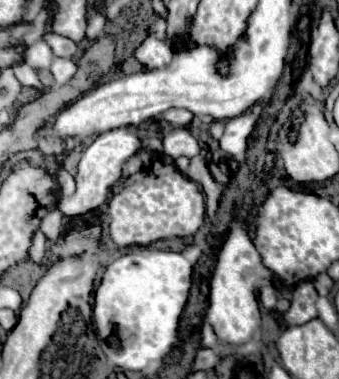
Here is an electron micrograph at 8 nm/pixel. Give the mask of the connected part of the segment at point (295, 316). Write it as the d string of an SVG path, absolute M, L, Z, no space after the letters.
M301 281L301 285L297 285L293 289L293 299L291 299L289 311L283 315L285 323L291 327L291 325L305 325L311 319L317 319L317 309L315 309L317 297L319 295L317 295L313 283Z

